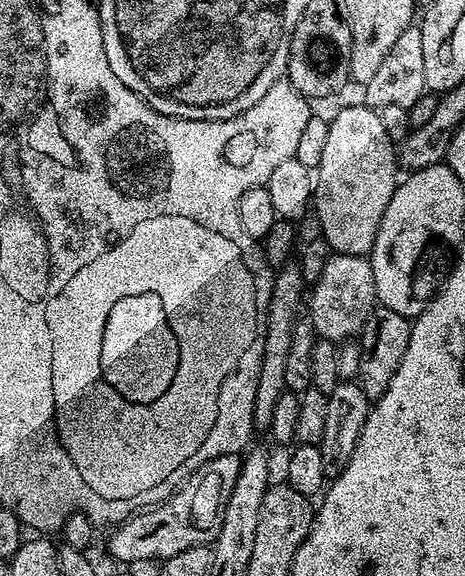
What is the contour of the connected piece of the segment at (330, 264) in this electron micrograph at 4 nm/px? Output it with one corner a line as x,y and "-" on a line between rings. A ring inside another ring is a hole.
334,253
325,261
323,272
308,291
307,317
313,323
318,338
340,344
360,335
367,316
377,305
372,261
360,254

